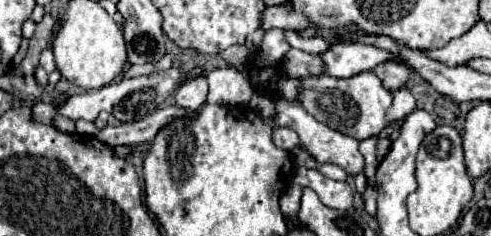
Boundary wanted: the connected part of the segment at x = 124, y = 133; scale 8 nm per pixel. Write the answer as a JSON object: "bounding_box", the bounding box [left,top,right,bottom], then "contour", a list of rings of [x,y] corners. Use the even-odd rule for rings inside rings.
{"bounding_box":[97,107,195,147],"contour":[[[167,107],[167,109],[159,109],[151,115],[147,115],[141,121],[135,123],[123,123],[123,125],[107,125],[97,139],[103,141],[109,147],[119,147],[119,145],[139,145],[139,143],[149,143],[157,131],[167,125],[171,119],[175,117],[183,117],[183,115],[195,115],[195,111],[187,111],[181,107]]]}

